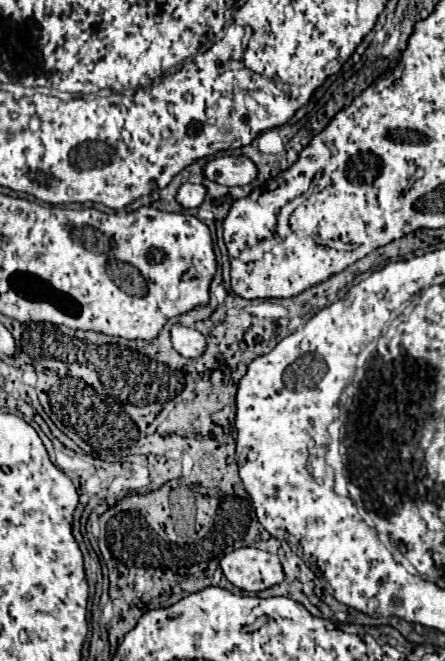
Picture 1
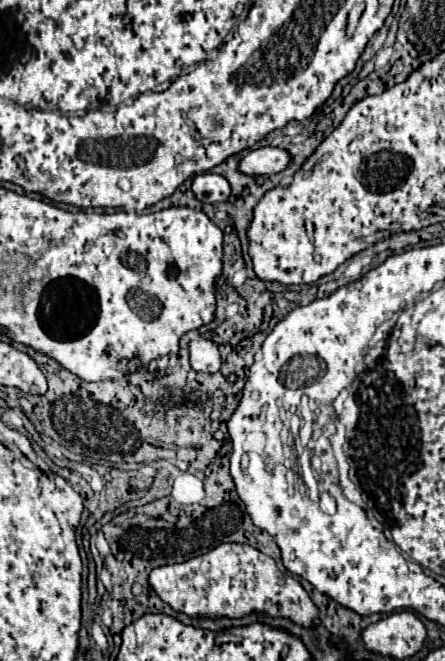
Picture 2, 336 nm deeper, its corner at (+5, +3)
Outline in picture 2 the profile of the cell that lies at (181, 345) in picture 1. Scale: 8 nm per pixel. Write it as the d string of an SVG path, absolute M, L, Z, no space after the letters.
M199 338L189 342L189 352L191 352L191 368L195 372L203 374L215 374L221 368L221 356L217 346L211 340Z

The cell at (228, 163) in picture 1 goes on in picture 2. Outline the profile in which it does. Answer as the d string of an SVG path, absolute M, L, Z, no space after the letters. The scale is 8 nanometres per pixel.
M265 146L251 150L239 162L239 170L243 174L277 174L283 172L291 164L291 154L281 148Z

